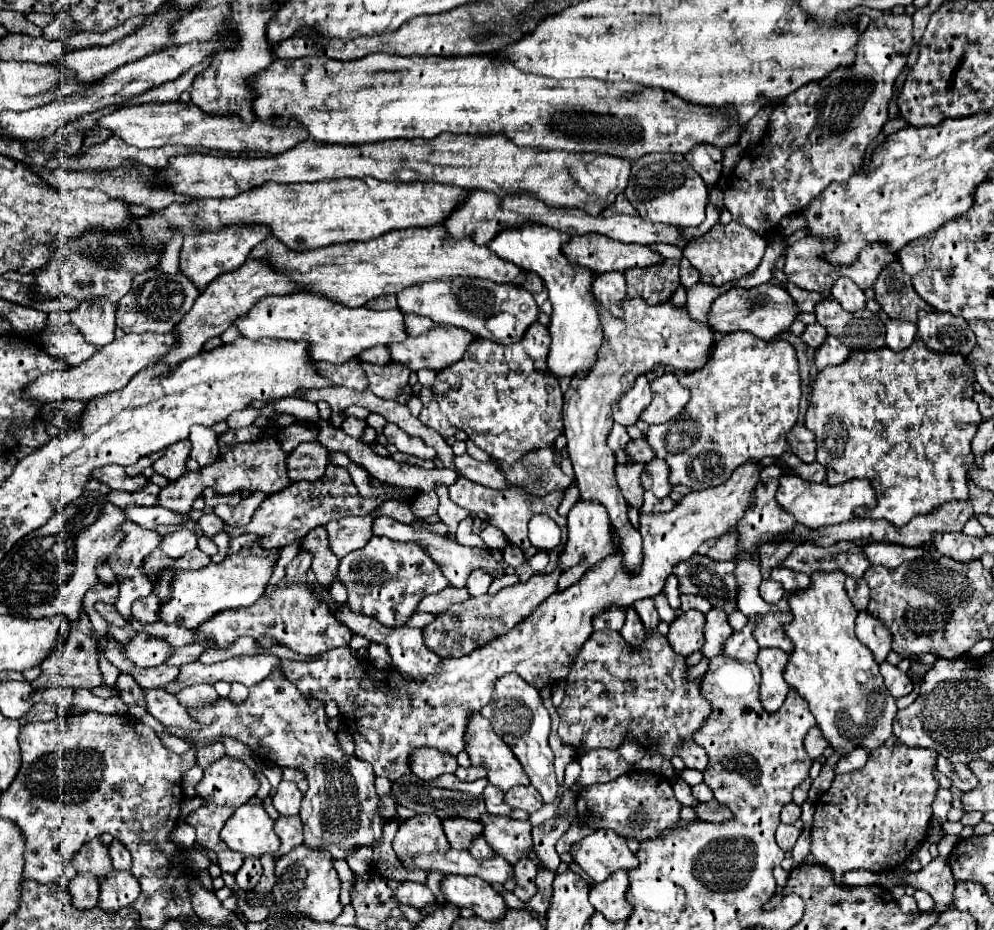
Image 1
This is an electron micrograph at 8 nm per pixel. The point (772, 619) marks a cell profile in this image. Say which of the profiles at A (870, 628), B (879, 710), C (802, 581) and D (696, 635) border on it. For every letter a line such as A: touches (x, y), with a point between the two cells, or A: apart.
A: apart
B: touches (786, 634)
C: apart
D: apart

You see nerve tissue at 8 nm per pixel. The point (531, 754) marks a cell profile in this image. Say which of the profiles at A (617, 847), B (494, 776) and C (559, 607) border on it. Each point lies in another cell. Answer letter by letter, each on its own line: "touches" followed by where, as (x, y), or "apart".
A: apart
B: touches (507, 746)
C: touches (502, 676)

